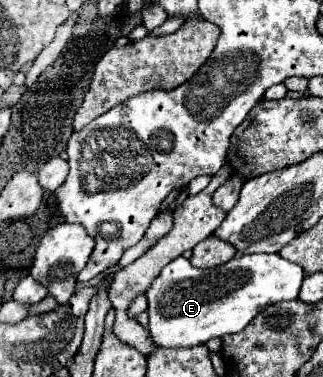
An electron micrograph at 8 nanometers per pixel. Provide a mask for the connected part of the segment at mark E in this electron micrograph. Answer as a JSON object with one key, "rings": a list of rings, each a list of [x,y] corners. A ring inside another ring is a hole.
{"rings":[[[242,254],[216,268],[196,268],[184,256],[166,264],[146,290],[146,332],[156,348],[192,348],[210,338],[236,334],[266,306],[298,298],[304,270],[280,254]]]}

